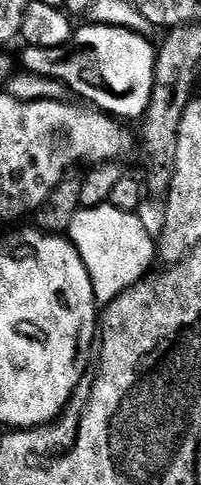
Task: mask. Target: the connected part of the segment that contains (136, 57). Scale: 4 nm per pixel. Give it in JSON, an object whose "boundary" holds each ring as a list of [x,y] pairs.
{"boundary":[[[96,22],[90,26],[80,31],[78,28],[73,42],[66,47],[28,46],[22,66],[28,72],[63,83],[68,92],[76,91],[80,100],[120,121],[142,120],[149,109],[155,84],[156,44],[151,44],[148,36],[124,27]]]}

